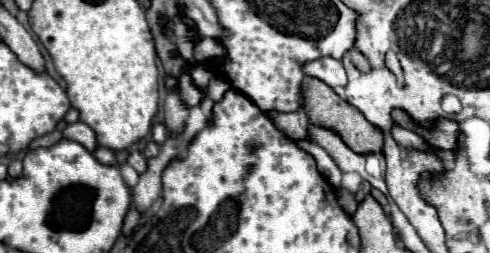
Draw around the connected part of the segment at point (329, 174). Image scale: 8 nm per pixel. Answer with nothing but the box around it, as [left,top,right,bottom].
[296,140,343,188]

